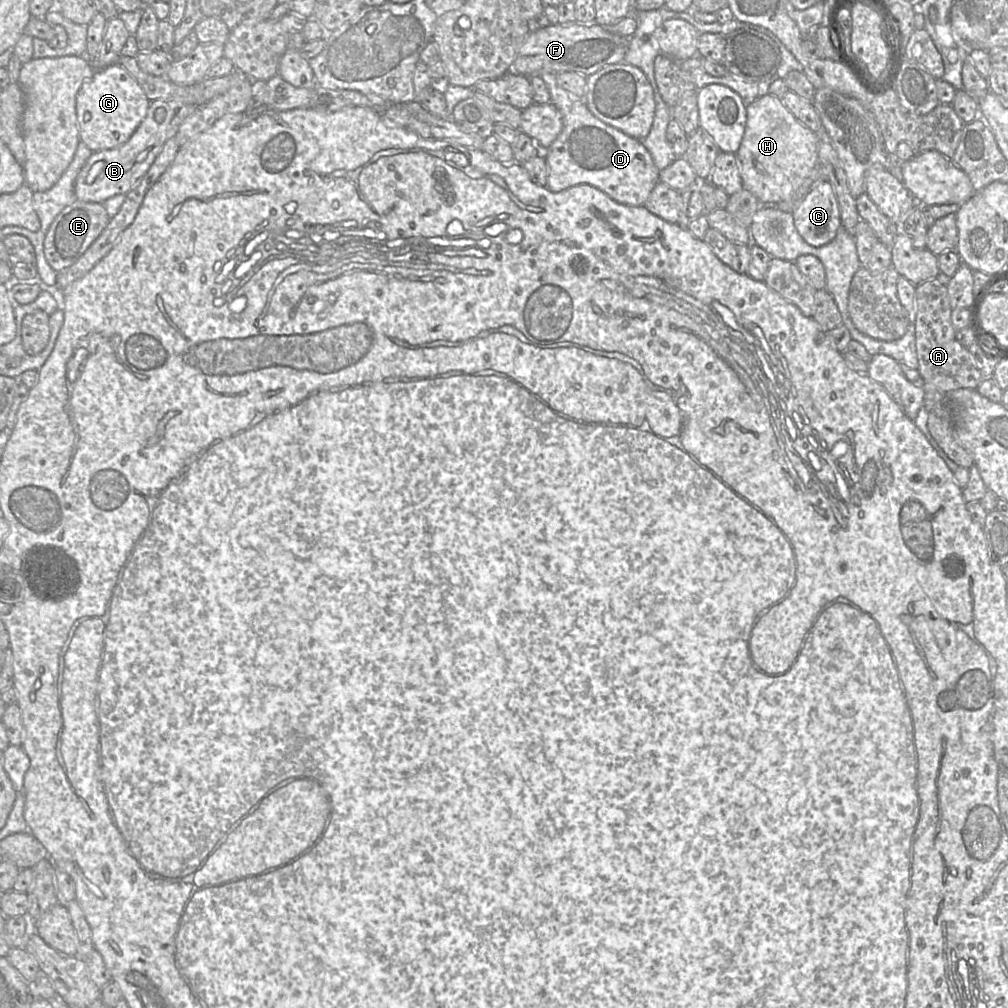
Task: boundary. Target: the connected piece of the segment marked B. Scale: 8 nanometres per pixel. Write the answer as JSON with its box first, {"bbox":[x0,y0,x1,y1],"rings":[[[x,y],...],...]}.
{"bbox":[75,100,198,203],"rings":[[[175,100],[150,101],[146,117],[126,143],[113,149],[93,152],[88,158],[75,180],[77,200],[103,203],[115,195],[127,194],[147,173],[164,144],[176,136],[182,122],[198,106]]]}

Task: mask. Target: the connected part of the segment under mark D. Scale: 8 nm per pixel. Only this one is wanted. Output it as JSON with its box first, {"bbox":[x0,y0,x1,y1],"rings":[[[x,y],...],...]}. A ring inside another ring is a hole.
{"bbox":[541,72,660,206],"rings":[[[544,72],[541,78],[547,85],[553,103],[562,115],[563,127],[560,134],[543,150],[547,164],[547,183],[552,192],[588,185],[613,200],[631,206],[642,206],[660,181],[660,171],[650,152],[638,139],[626,135],[597,117],[587,108],[584,101],[572,96],[557,81],[557,74]]]}

